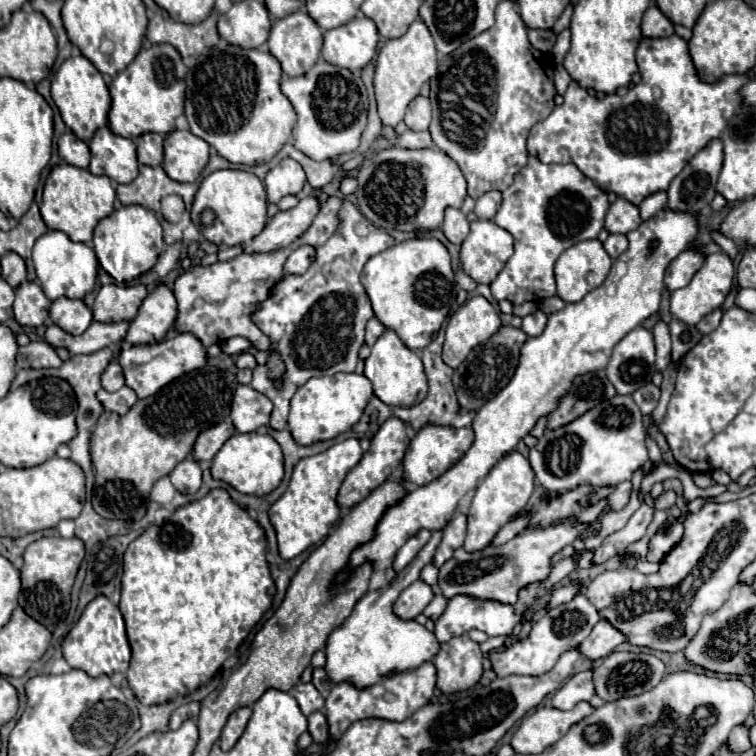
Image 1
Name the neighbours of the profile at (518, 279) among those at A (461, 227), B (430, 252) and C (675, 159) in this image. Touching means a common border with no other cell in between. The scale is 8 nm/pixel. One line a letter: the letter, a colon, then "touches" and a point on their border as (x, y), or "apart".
A: apart
B: apart
C: touches (575, 165)

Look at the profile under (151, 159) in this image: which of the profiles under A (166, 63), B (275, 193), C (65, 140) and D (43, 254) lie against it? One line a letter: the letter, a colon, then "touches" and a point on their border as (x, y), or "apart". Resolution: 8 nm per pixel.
A: touches (148, 132)
B: apart
C: apart
D: apart

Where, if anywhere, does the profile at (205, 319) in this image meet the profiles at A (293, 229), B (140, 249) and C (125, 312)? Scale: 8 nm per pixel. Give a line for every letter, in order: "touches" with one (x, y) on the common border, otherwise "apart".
A: touches (291, 242)
B: apart
C: apart

